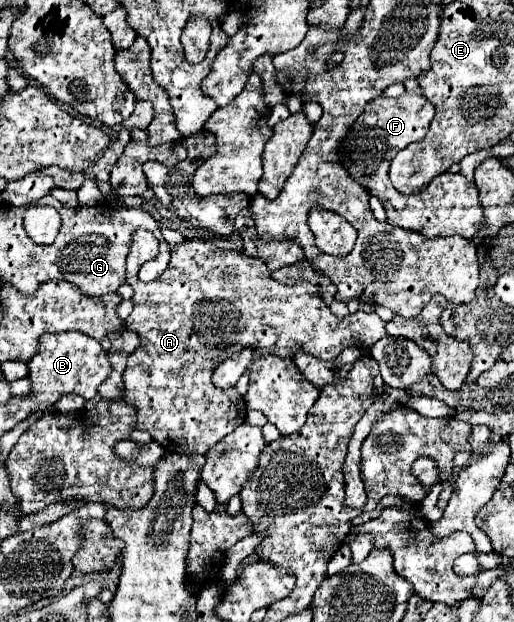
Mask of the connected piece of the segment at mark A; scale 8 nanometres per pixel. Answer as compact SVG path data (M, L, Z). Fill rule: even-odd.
M186 239L184 243L170 247L170 255L172 255L172 257L170 257L168 269L166 269L158 279L148 281L148 283L141 281L136 273L134 273L134 275L128 275L128 267L126 267L126 282L132 287L134 292L132 296L134 311L132 311L130 317L126 319L126 329L138 333L138 337L140 337L140 347L128 357L128 367L126 367L126 371L124 371L124 399L126 399L130 405L134 405L136 411L138 411L136 429L148 431L148 433L152 435L152 439L154 439L156 443L160 443L160 445L162 445L166 451L170 451L170 453L178 453L178 455L200 453L200 455L206 455L208 449L212 449L220 439L224 439L228 433L232 433L238 425L242 425L242 423L246 421L246 405L244 405L244 401L242 401L242 395L240 395L236 389L218 389L218 387L212 385L212 381L210 381L210 371L214 371L216 365L218 365L218 363L214 361L214 357L220 355L220 353L224 353L224 349L220 349L220 347L208 347L208 345L212 345L212 343L228 343L230 349L232 349L232 353L238 353L238 351L242 351L244 347L260 349L262 354L267 352L278 355L278 357L282 357L282 359L290 359L290 361L294 359L296 351L304 351L304 353L308 353L308 355L312 355L312 357L318 357L318 359L322 359L322 361L332 361L332 359L336 359L348 345L350 345L350 347L360 347L360 343L364 343L366 347L372 347L380 337L386 335L386 331L384 331L384 321L382 321L376 313L358 311L358 313L352 313L352 315L348 315L348 317L344 317L344 319L338 319L336 315L330 313L330 309L328 309L326 303L322 301L320 293L316 291L316 285L312 285L312 283L308 283L308 281L298 281L298 283L292 285L292 287L290 287L290 285L282 285L282 283L278 283L278 281L274 281L274 279L270 277L270 269L266 267L266 263L264 263L262 259L248 257L248 255L236 253L236 251L224 251L224 249L218 249L216 245L212 245L212 243L208 243L208 241L202 241L202 239Z

